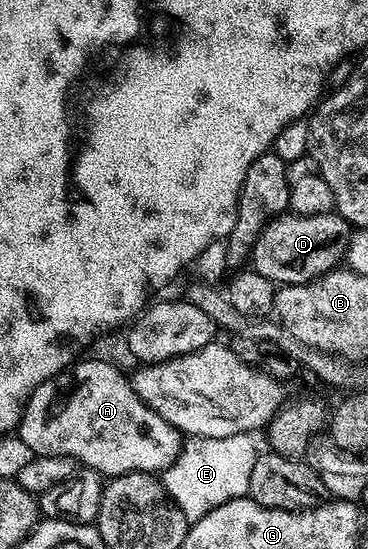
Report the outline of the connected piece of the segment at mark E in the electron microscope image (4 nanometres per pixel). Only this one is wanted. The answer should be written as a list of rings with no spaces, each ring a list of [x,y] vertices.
[[[247,433],[227,435],[223,439],[214,437],[189,437],[181,446],[178,457],[170,466],[163,470],[163,486],[169,500],[177,506],[186,521],[192,523],[203,519],[203,515],[210,513],[215,507],[227,503],[231,499],[239,499],[248,494],[251,469],[255,466],[258,455]]]

